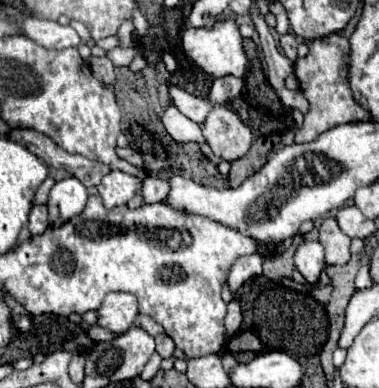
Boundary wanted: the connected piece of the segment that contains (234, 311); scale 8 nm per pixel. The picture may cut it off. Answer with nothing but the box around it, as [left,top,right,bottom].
[226,299,242,337]

